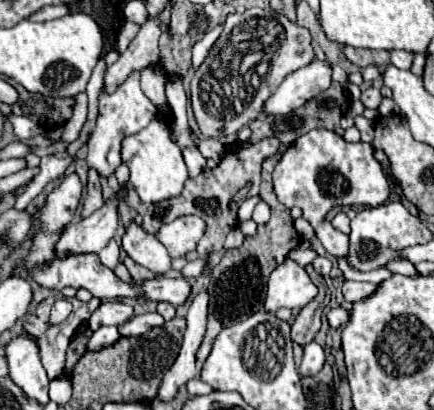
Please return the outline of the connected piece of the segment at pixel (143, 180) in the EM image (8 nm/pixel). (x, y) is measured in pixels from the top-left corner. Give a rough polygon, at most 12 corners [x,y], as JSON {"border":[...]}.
{"border":[[162,120],[122,140],[130,184],[150,204],[188,178]]}

